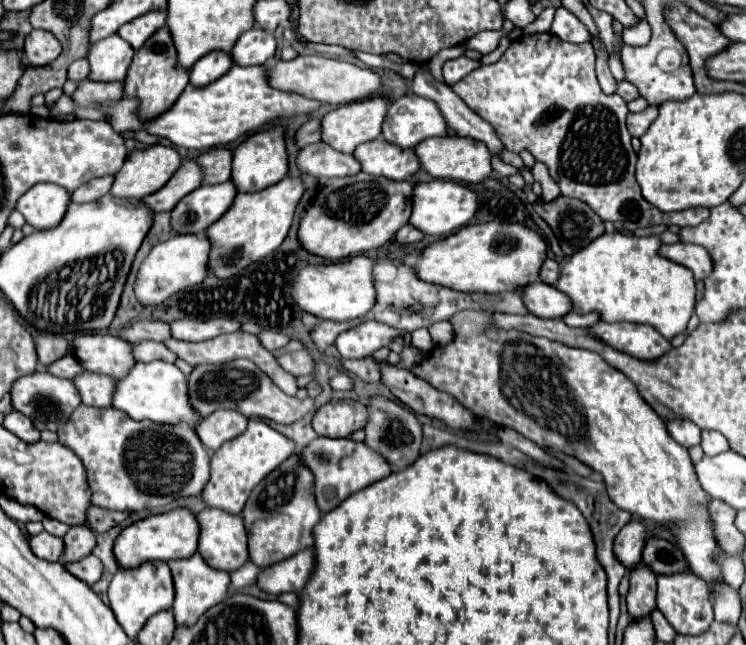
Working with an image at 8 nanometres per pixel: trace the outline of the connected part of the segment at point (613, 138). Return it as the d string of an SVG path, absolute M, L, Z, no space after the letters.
M552 32L544 34L524 34L516 38L504 56L490 66L480 66L478 70L464 76L460 82L452 86L452 90L486 122L490 122L504 146L510 152L520 152L528 148L536 160L544 162L550 168L550 176L560 186L560 194L568 198L576 198L588 204L604 222L622 222L626 230L650 228L650 226L698 226L704 222L710 212L706 208L690 208L684 212L658 212L652 204L648 204L640 192L640 186L634 178L636 168L636 152L630 144L630 134L626 130L626 114L628 106L618 94L604 94L596 80L594 70L594 48L590 42L586 44L570 44L560 40Z

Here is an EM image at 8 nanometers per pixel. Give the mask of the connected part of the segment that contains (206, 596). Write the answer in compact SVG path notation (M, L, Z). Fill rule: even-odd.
M198 552L194 556L186 558L186 560L170 560L168 566L172 570L174 586L176 586L176 600L174 600L174 606L172 606L176 624L194 626L198 622L198 618L208 608L220 604L226 598L228 584L230 584L230 574L222 572L222 570L208 568L208 564L204 564L204 558Z

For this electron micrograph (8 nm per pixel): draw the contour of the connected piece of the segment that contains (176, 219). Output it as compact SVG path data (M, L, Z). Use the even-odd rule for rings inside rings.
M230 180L216 186L196 188L172 210L174 234L202 234L232 206L236 194L238 190Z

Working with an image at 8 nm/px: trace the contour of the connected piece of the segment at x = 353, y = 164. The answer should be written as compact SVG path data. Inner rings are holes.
M324 142L302 148L296 164L302 172L308 172L308 174L316 176L318 180L354 176L362 170L360 162L352 154L336 152L332 146L328 146Z

